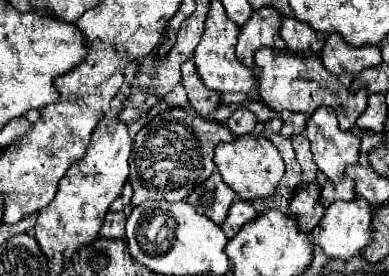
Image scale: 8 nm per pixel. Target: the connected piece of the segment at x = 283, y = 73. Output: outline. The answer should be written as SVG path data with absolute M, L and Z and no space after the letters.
M259 48L255 52L255 68L259 78L259 96L261 102L275 110L275 112L301 112L313 114L313 110L321 106L329 106L335 110L339 126L343 132L349 132L355 126L355 120L367 108L367 94L365 90L349 92L353 82L351 74L329 74L321 66L319 54L295 54L295 52L281 52L275 48Z

